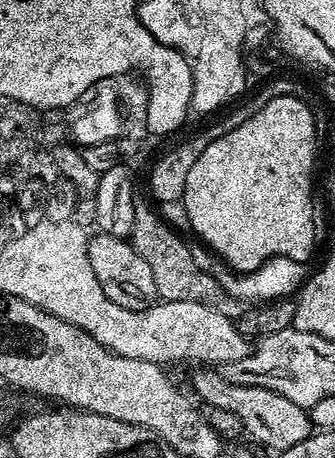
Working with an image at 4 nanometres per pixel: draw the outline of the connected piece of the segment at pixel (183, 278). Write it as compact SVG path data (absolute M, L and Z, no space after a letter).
M144 202L137 203L134 210L133 226L130 233L130 243L142 258L146 258L146 266L150 266L150 274L154 274L154 286L160 300L174 302L202 302L230 319L237 321L245 312L245 305L232 297L208 274L202 274L190 258L190 247L183 244L166 225L160 221L155 207L147 208Z

